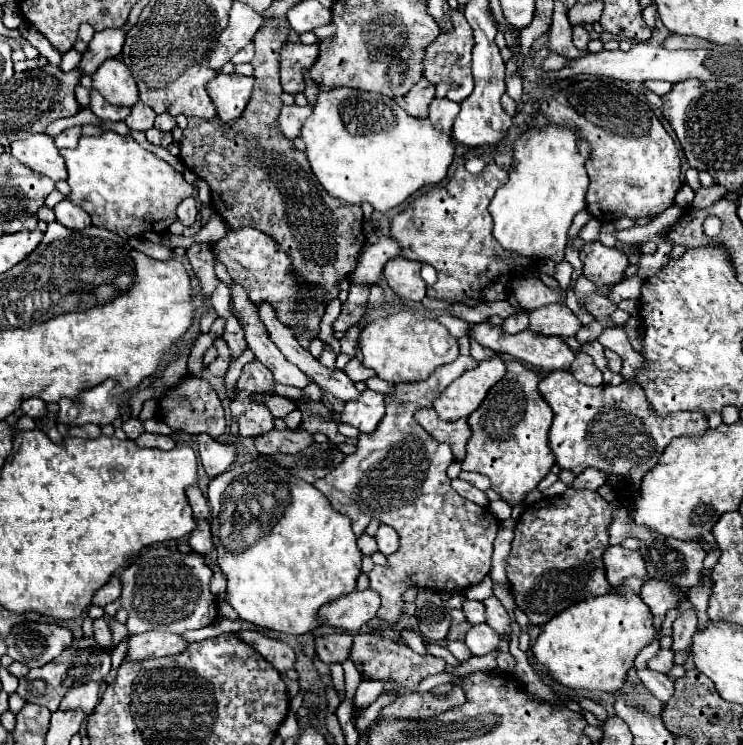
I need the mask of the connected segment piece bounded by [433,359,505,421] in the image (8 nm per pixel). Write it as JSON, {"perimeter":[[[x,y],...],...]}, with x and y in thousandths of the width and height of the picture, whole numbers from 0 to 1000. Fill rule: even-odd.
{"perimeter":[[[674,482],[647,485],[645,493],[626,498],[583,538],[588,557],[596,565],[615,565],[631,560],[653,536],[655,525],[680,503]]]}

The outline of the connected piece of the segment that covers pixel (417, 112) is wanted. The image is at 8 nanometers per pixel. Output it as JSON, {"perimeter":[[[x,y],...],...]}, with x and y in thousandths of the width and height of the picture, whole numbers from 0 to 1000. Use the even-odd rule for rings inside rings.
{"perimeter":[[[567,106],[545,130],[532,133],[550,154],[556,157],[575,157],[577,152],[577,138],[585,130],[585,114],[577,111],[575,106]]]}

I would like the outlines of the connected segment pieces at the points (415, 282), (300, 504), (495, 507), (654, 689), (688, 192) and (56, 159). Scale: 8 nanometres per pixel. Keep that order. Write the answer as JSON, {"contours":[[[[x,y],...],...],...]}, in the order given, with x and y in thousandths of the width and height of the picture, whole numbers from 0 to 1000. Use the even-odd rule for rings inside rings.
{"contours":[[[[529,345],[521,350],[515,369],[521,383],[548,404],[567,404],[572,399],[572,377],[564,369],[567,353],[550,350],[545,345]]],[[[343,616],[319,627],[316,638],[292,638],[281,648],[284,715],[295,742],[292,753],[306,772],[303,807],[319,820],[322,831],[376,850],[416,850],[432,842],[429,817],[448,804],[472,796],[486,769],[486,740],[472,713],[470,697],[443,681],[440,667],[419,648],[389,640],[386,632],[365,632],[359,619]]],[[[661,672],[658,686],[661,686],[672,699],[688,694],[688,678],[685,678],[682,672]]],[[[857,898],[857,906],[860,911],[865,914],[865,919],[884,936],[890,938],[892,944],[900,941],[900,936],[906,936],[906,914],[892,906],[892,903],[884,903],[884,901],[876,901],[876,898]]],[[[919,246],[917,248],[917,254],[911,256],[911,264],[908,264],[908,272],[914,275],[914,278],[925,278],[930,270],[933,270],[933,254],[925,248],[925,246]]],[[[47,179],[44,184],[36,184],[34,189],[20,189],[15,195],[15,205],[28,219],[34,219],[50,232],[63,235],[71,243],[90,240],[87,216],[79,208],[79,200],[74,197],[71,187],[63,184],[61,179]]]]}

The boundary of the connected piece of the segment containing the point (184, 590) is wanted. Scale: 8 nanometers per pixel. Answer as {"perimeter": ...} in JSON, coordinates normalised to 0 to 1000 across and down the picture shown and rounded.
{"perimeter":[[[206,734],[190,742],[163,769],[163,812],[174,820],[171,842],[176,850],[195,847],[227,847],[246,850],[252,844],[271,844],[287,836],[292,828],[292,812],[281,793],[287,766],[281,764],[276,745],[241,742],[222,734]]]}

